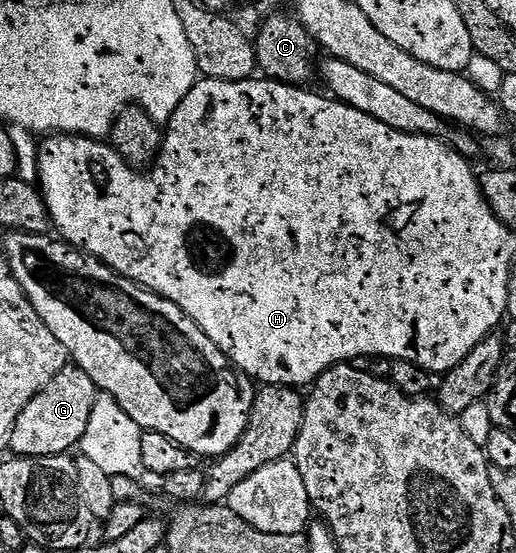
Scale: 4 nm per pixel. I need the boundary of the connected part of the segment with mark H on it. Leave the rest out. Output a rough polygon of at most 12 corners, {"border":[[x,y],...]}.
{"border":[[200,78],[149,170],[48,135],[54,231],[244,377],[500,327],[468,157]]}

